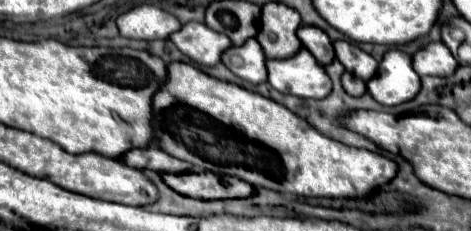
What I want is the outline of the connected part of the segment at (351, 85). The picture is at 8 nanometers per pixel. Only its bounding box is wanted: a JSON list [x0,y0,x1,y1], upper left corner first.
[342,72,366,96]

